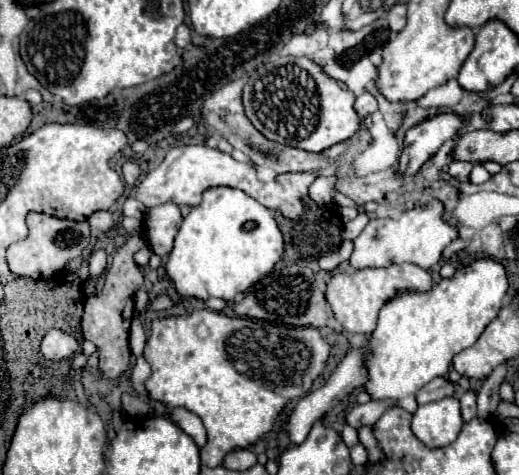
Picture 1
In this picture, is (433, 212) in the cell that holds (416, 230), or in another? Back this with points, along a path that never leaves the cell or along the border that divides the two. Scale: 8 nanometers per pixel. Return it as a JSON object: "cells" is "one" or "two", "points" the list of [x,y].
{"cells":"one","points":[[416,225]]}

